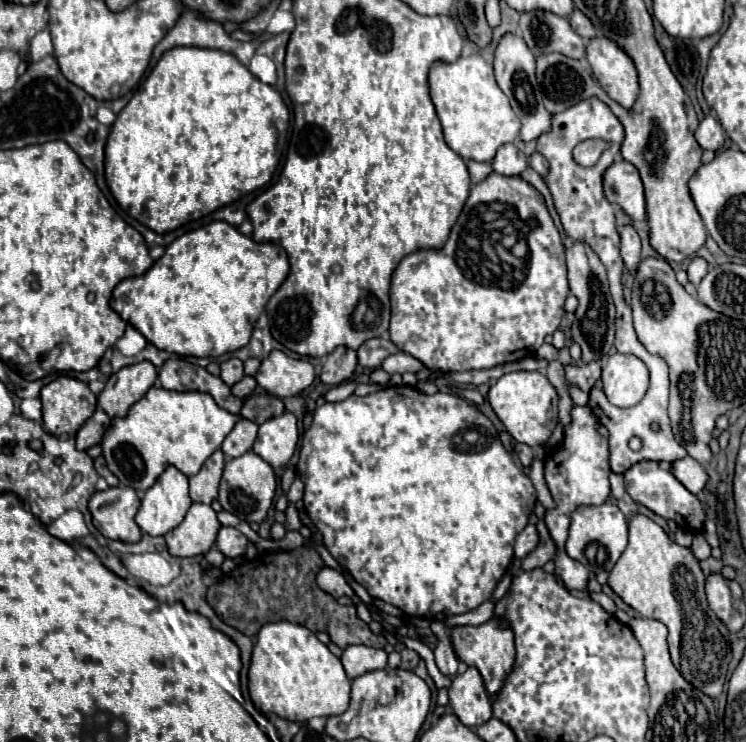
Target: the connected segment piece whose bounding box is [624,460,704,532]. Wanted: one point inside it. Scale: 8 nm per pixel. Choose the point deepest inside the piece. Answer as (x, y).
(646, 482)

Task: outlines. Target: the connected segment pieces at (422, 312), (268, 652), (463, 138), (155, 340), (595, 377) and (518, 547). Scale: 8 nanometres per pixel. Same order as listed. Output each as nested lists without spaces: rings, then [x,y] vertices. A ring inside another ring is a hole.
[[[492,172],[486,180],[472,186],[444,248],[414,252],[394,270],[390,286],[390,338],[402,352],[412,354],[426,368],[448,372],[494,368],[534,356],[544,338],[558,330],[566,296],[564,246],[542,194],[520,176],[506,178]]]
[[[286,620],[264,624],[264,628],[258,632],[258,640],[254,644],[248,678],[250,678],[250,682],[248,682],[250,698],[252,698],[254,706],[264,714],[274,712],[286,720],[308,722],[314,716],[328,718],[328,716],[336,716],[336,714],[346,712],[346,708],[350,704],[350,684],[352,682],[348,680],[340,658],[336,658],[316,638],[314,632],[310,632],[308,628],[298,626],[298,624],[288,624]]]
[[[480,54],[460,56],[456,62],[434,62],[428,74],[430,96],[442,122],[446,144],[464,160],[490,162],[498,146],[514,142],[520,120],[512,112],[508,98],[496,84],[492,64]]]
[[[210,222],[208,226],[176,238],[166,248],[164,256],[156,260],[154,266],[142,276],[122,280],[112,292],[110,306],[124,322],[140,330],[140,334],[160,350],[180,356],[218,358],[248,344],[254,330],[254,324],[250,324],[248,316],[260,316],[270,296],[288,276],[288,268],[288,256],[278,244],[254,242],[228,222]]]
[[[592,362],[588,366],[580,366],[580,368],[566,366],[566,378],[572,386],[576,386],[588,394],[594,388],[594,384],[600,380],[600,366],[596,362]]]
[[[526,526],[514,542],[514,556],[516,558],[524,558],[528,552],[532,552],[532,548],[536,548],[538,544],[538,532],[534,526]]]

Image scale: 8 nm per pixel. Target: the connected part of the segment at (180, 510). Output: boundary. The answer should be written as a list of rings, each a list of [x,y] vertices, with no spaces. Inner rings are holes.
[[[168,466],[152,488],[146,490],[136,524],[150,536],[164,536],[174,530],[186,516],[192,500],[188,496],[188,476]]]

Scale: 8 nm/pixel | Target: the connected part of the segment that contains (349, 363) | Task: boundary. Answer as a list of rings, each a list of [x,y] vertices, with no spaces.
[[[340,346],[324,358],[320,380],[328,386],[338,386],[338,384],[348,382],[354,370],[356,370],[356,352],[346,346]]]

